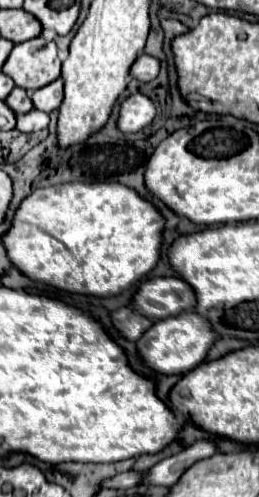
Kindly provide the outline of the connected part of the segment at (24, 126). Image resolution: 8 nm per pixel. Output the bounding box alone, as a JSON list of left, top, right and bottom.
[16,111,48,133]

